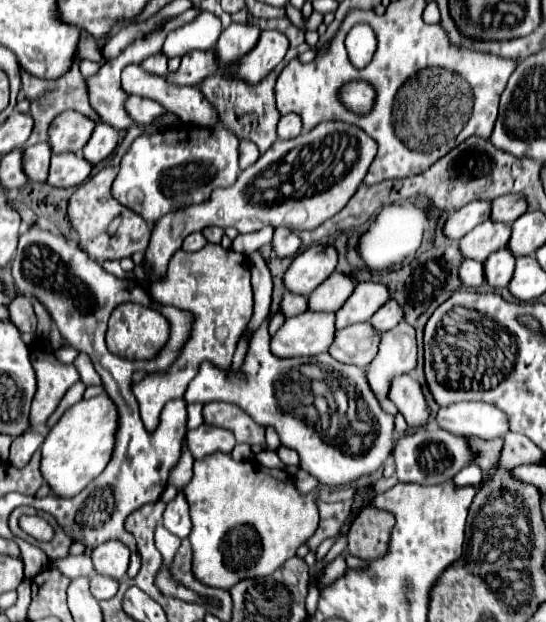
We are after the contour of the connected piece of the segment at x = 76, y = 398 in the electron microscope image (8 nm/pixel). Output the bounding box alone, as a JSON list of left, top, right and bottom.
[46,380,86,428]

